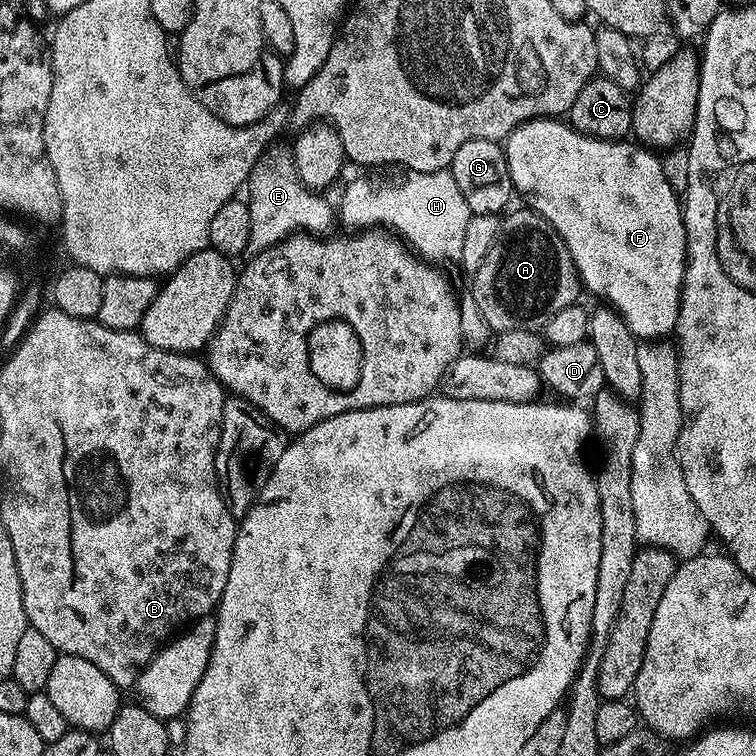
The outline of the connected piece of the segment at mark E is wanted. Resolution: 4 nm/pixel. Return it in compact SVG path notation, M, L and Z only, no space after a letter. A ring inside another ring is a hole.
M284 154L278 157L273 163L262 160L256 164L248 178L246 193L250 198L247 199L247 206L250 210L250 242L248 243L248 252L252 256L262 254L267 248L272 248L278 242L282 242L287 236L297 234L324 234L329 231L333 220L336 220L336 210L322 196L319 191L311 190L297 176L296 168L293 166L291 155Z

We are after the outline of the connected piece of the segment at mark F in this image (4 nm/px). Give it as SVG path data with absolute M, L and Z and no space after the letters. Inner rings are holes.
M541 118L528 120L519 124L516 129L506 137L503 145L504 157L508 163L508 176L512 179L512 187L517 197L521 196L523 203L533 212L542 214L550 226L562 238L566 250L570 250L570 258L576 267L576 273L580 275L580 283L588 288L596 296L601 296L603 303L612 308L624 319L626 326L644 342L656 342L661 338L668 338L675 333L676 323L680 314L680 291L684 285L684 271L688 265L688 239L686 238L686 226L684 225L684 209L681 197L672 189L670 182L666 182L666 174L663 173L664 161L653 149L637 142L632 138L623 140L604 140L601 136L588 136L580 132L571 124L560 118Z

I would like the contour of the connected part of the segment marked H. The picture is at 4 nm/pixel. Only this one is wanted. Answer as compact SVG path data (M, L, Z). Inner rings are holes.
M449 169L434 172L408 172L404 178L390 182L373 182L370 178L356 178L344 190L338 216L348 230L372 230L379 226L400 237L421 260L441 262L440 260L459 261L462 242L466 239L466 222L472 213L469 203L454 181Z

